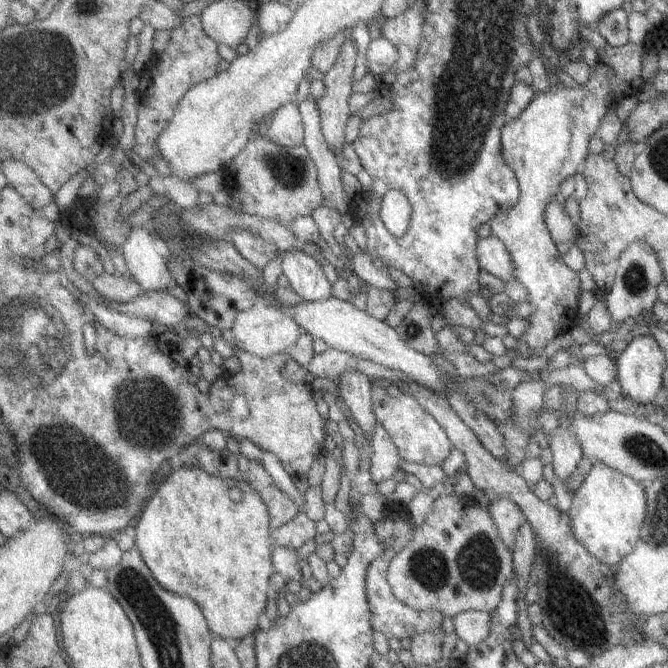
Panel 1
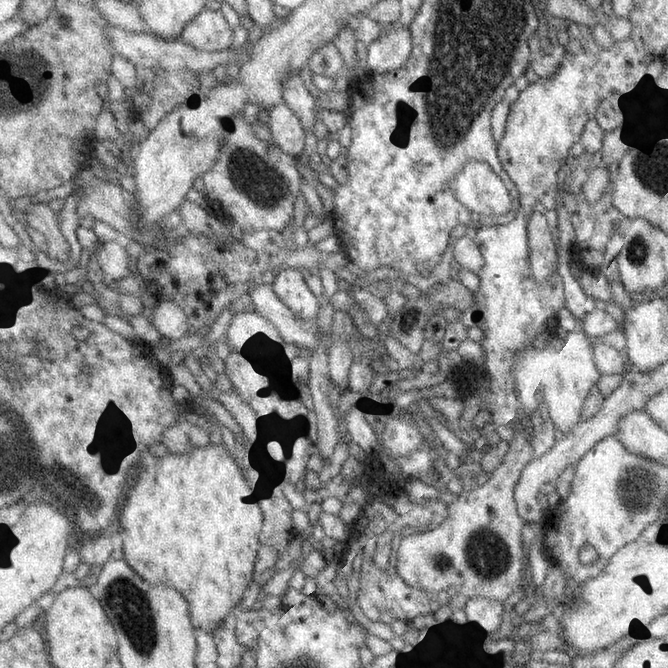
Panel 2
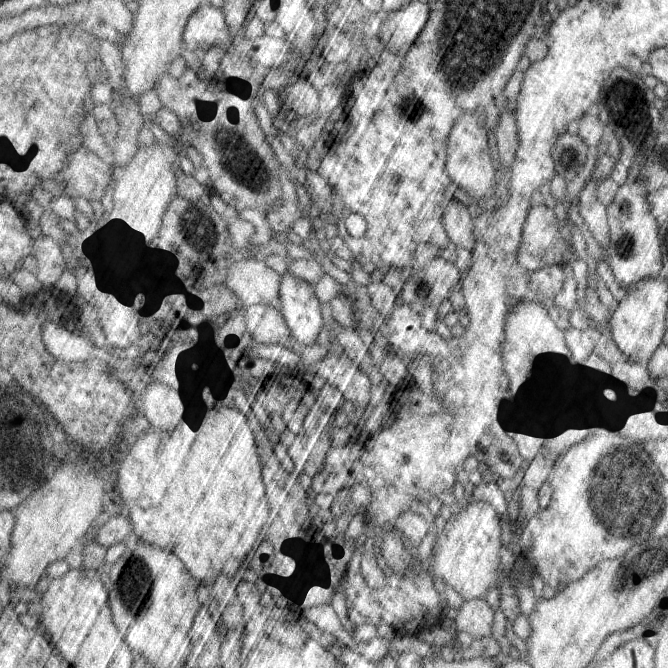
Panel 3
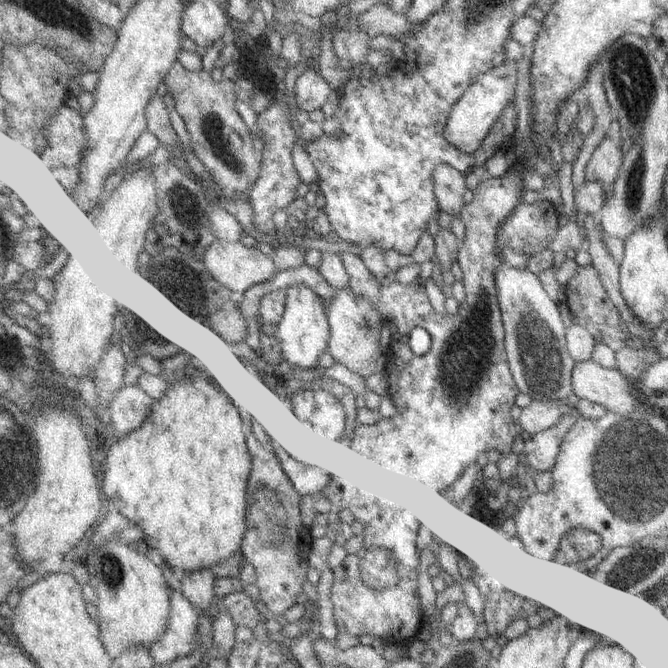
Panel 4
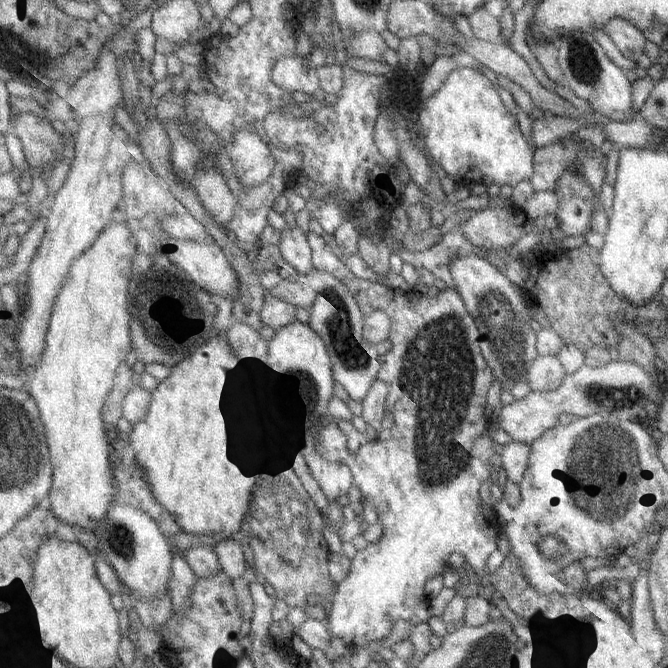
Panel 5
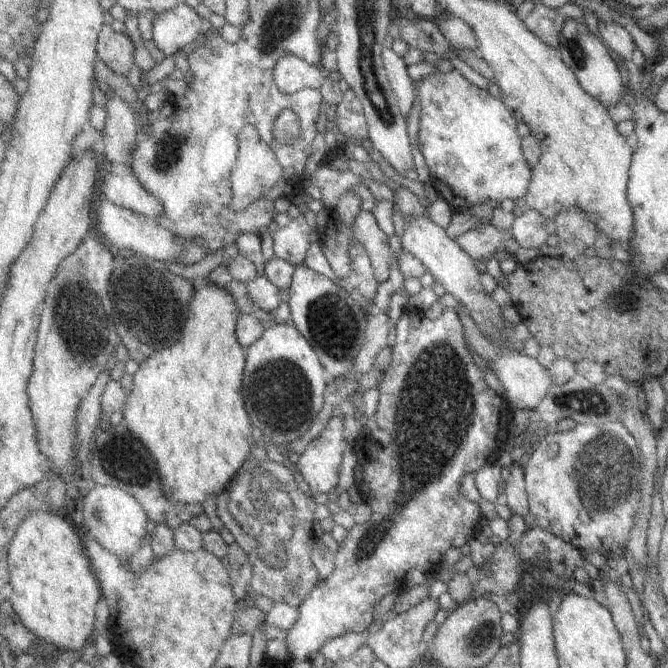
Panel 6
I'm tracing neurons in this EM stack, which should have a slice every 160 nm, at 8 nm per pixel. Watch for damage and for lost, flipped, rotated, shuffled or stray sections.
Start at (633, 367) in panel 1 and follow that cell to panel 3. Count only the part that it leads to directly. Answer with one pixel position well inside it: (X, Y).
(637, 325)

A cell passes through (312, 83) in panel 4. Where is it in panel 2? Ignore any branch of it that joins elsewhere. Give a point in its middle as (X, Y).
(288, 133)

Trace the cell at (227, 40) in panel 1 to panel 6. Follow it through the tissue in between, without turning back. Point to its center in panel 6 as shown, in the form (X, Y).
(175, 29)

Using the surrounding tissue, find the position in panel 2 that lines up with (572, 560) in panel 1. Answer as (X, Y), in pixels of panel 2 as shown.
(581, 551)

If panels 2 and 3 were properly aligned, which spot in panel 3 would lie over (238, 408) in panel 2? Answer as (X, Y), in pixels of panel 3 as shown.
(247, 399)

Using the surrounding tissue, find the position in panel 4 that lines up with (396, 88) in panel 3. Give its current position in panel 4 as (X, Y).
(398, 85)

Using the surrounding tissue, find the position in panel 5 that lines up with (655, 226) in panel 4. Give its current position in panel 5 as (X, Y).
(640, 223)

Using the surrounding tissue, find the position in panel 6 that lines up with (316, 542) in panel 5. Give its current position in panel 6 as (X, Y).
(306, 532)

